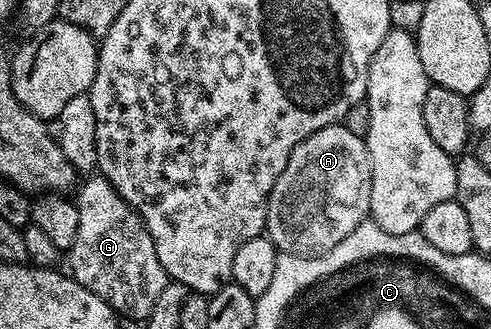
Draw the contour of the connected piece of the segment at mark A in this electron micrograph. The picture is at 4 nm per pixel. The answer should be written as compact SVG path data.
M346 124L330 125L321 131L317 131L313 135L309 135L309 139L302 141L289 155L289 163L285 163L285 171L281 171L281 175L277 179L277 183L273 187L273 191L267 200L267 228L266 236L270 237L275 248L280 253L298 253L301 257L310 257L321 253L331 252L331 246L336 240L337 232L335 228L338 225L342 227L354 227L360 221L366 220L371 212L371 160L369 159L369 151L367 150L366 140L362 136L359 137L351 129L346 129Z

